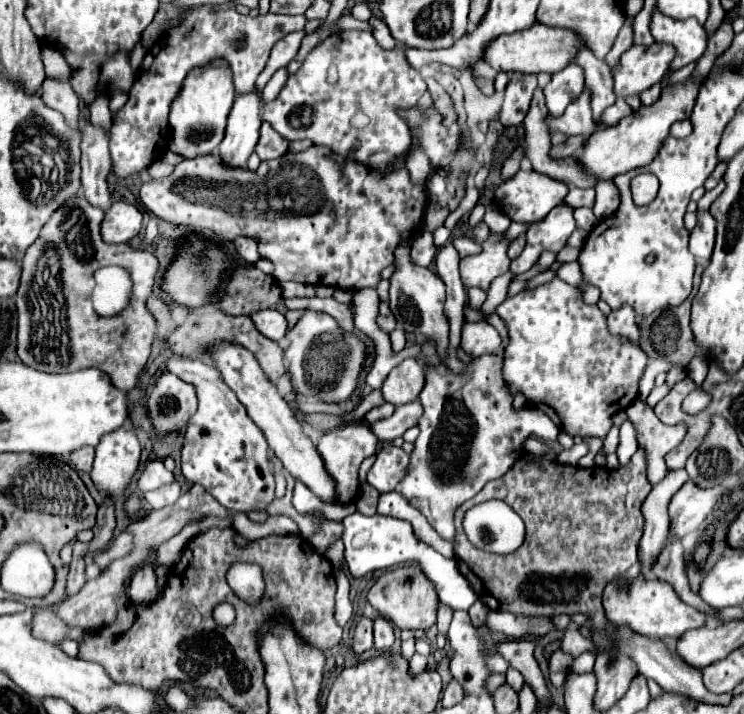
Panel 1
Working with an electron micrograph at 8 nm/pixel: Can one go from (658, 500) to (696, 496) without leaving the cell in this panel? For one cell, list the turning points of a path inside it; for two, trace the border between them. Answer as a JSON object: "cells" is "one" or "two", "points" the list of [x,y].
{"cells":"two","points":[[663,546],[670,528],[668,509],[670,501],[682,488],[682,485],[689,480]]}

